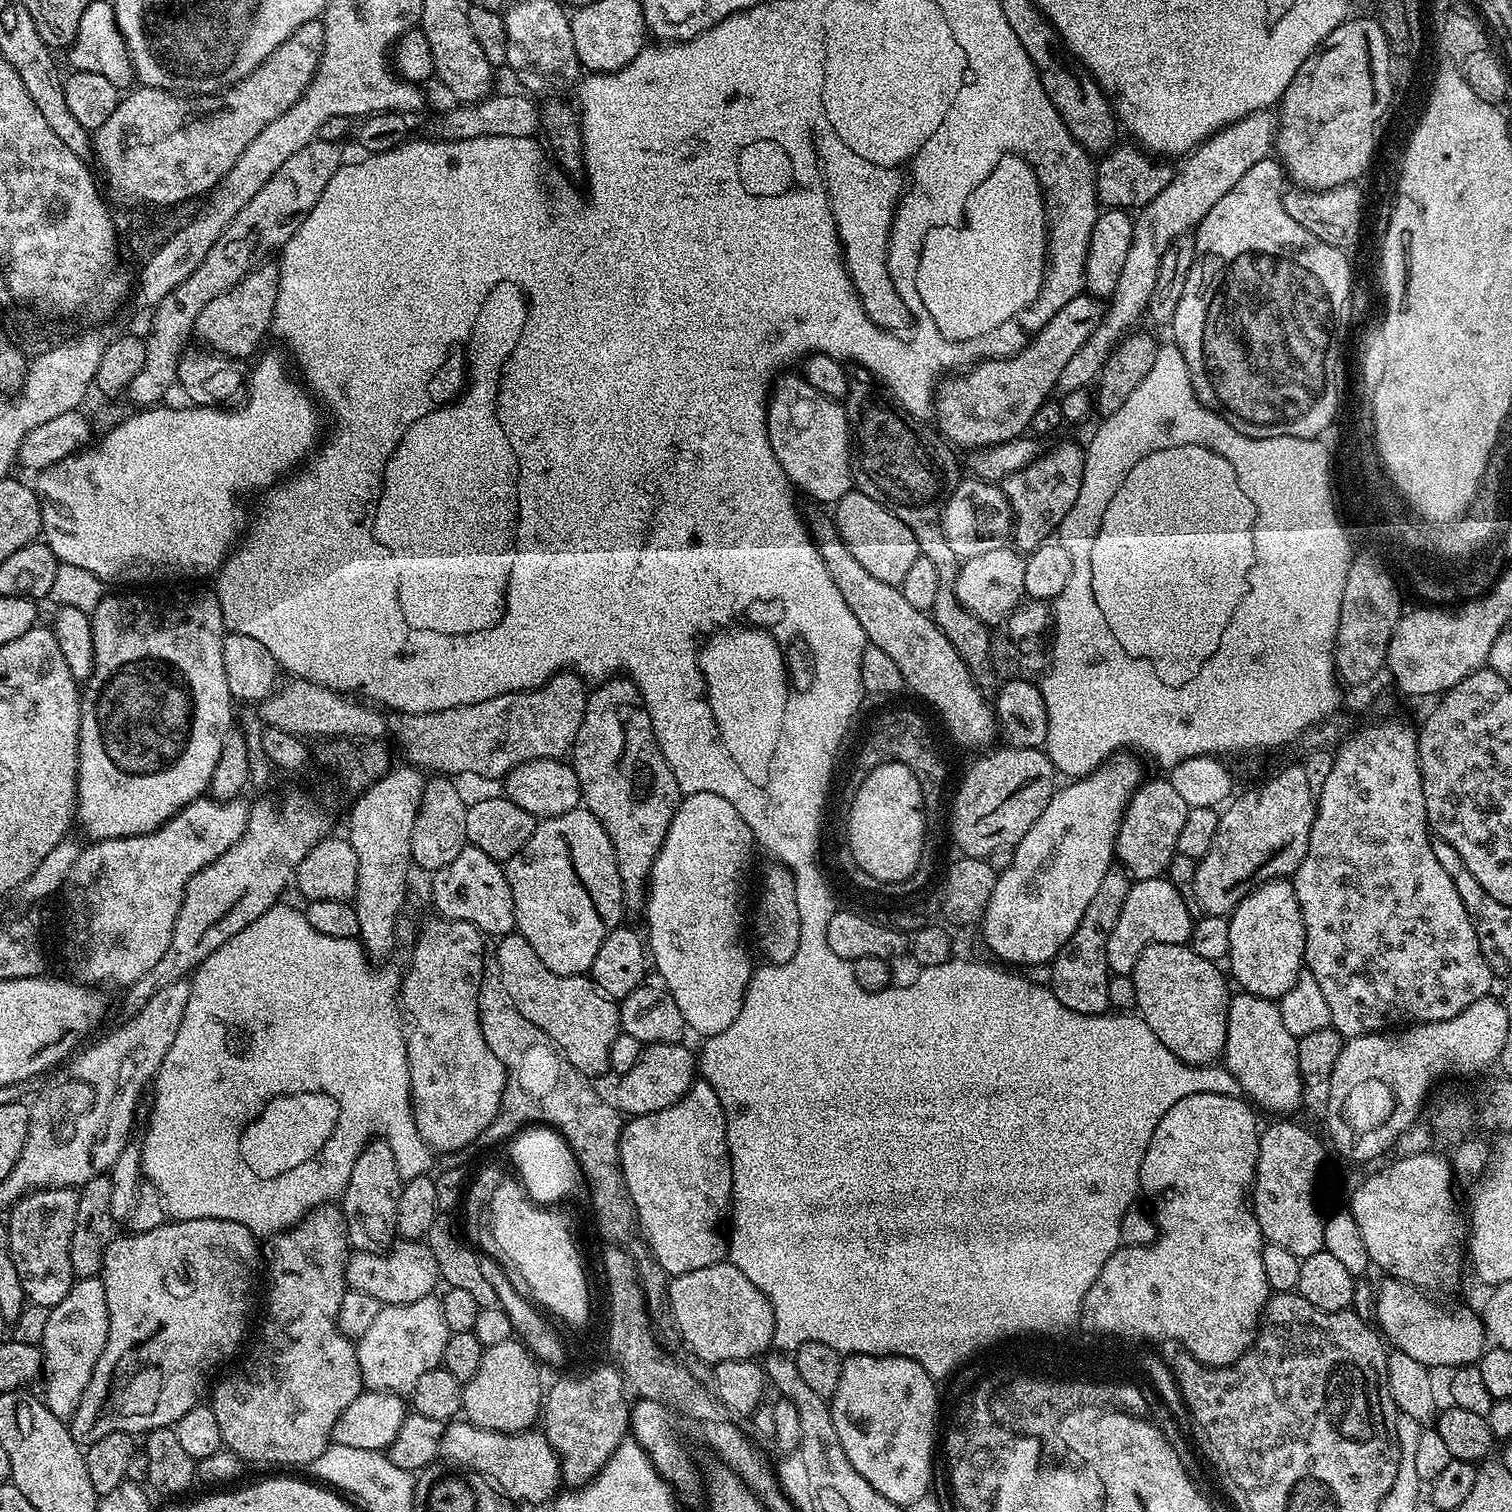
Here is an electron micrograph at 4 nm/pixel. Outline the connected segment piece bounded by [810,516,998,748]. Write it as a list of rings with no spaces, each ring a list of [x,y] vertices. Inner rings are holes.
[[[816,516],[810,520],[810,535],[820,549],[822,562],[826,562],[826,570],[830,570],[830,578],[834,578],[834,586],[838,586],[842,598],[846,598],[846,606],[850,606],[854,618],[858,618],[867,643],[894,658],[898,670],[902,670],[905,685],[913,688],[940,715],[953,742],[964,748],[980,748],[998,736],[995,707],[980,693],[970,670],[931,615],[914,610],[914,606],[902,598],[897,585],[878,582],[874,574],[866,574],[858,558],[850,554],[836,535],[836,525],[829,517],[827,520]]]

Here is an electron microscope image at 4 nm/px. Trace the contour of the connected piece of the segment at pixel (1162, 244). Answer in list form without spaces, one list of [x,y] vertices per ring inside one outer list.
[[[1271,111],[1251,112],[1249,116],[1243,116],[1238,122],[1215,132],[1199,148],[1187,153],[1183,161],[1185,164],[1175,169],[1170,186],[1135,213],[1134,238],[1130,242],[1130,254],[1126,254],[1126,266],[1122,266],[1122,274],[1110,297],[1112,305],[1107,305],[1103,320],[1094,334],[1090,334],[1082,350],[1078,350],[1078,354],[1066,362],[1062,374],[1058,374],[1056,386],[1061,393],[1087,389],[1088,384],[1097,383],[1109,353],[1129,331],[1127,328],[1147,313],[1150,294],[1154,294],[1154,282],[1158,282],[1162,254],[1166,254],[1168,247],[1187,233],[1184,232],[1187,228],[1188,231],[1195,229],[1210,206],[1214,206],[1214,202],[1218,202],[1230,186],[1236,185],[1238,178],[1242,178],[1254,162],[1269,159],[1276,142],[1277,123],[1277,117]]]

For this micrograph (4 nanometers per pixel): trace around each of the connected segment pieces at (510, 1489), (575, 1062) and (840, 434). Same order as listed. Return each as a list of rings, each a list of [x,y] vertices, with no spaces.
[[[457,1418],[445,1427],[440,1452],[456,1463],[453,1465],[479,1472],[513,1502],[525,1500],[528,1504],[540,1504],[543,1500],[551,1501],[557,1495],[556,1487],[562,1484],[560,1458],[540,1430],[495,1432],[469,1424],[467,1419]]]
[[[513,930],[499,937],[497,944],[500,945],[494,949],[494,955],[498,962],[498,974],[510,994],[510,1002],[518,1006],[518,1014],[545,1032],[548,1039],[568,1059],[570,1066],[574,1066],[574,1070],[583,1076],[597,1078],[603,1072],[607,1073],[610,1046],[621,1032],[617,1001],[604,995],[597,988],[596,981],[587,975],[554,974],[545,966],[542,958],[534,954],[534,946],[530,946],[530,942],[526,942],[519,931]]]
[[[784,374],[779,377],[771,385],[770,395],[768,398],[768,437],[770,438],[770,446],[774,450],[774,454],[778,458],[778,462],[782,466],[782,470],[788,475],[789,481],[797,489],[800,488],[808,496],[813,496],[816,500],[821,500],[822,503],[828,504],[828,506],[835,505],[836,501],[843,498],[847,492],[853,491],[854,481],[852,478],[852,453],[850,451],[850,429],[848,426],[848,413],[837,401],[831,400],[828,396],[818,394],[818,390],[814,390],[814,386],[810,386],[810,382],[804,380],[803,375],[796,374],[796,376],[788,376],[792,374]]]

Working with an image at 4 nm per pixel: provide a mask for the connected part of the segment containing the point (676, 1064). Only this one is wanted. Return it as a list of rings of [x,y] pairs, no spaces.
[[[684,1042],[674,1044],[646,1044],[642,1054],[638,1054],[638,1063],[627,1072],[625,1076],[619,1077],[616,1084],[616,1100],[614,1104],[625,1117],[645,1116],[654,1114],[658,1110],[666,1110],[666,1106],[674,1106],[690,1090],[690,1086],[698,1076],[698,1060]]]

